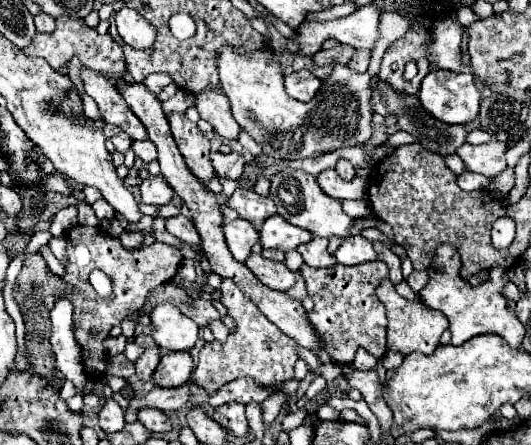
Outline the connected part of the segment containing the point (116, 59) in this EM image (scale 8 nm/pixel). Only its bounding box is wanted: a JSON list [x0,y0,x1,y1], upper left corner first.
[22,16,126,82]

